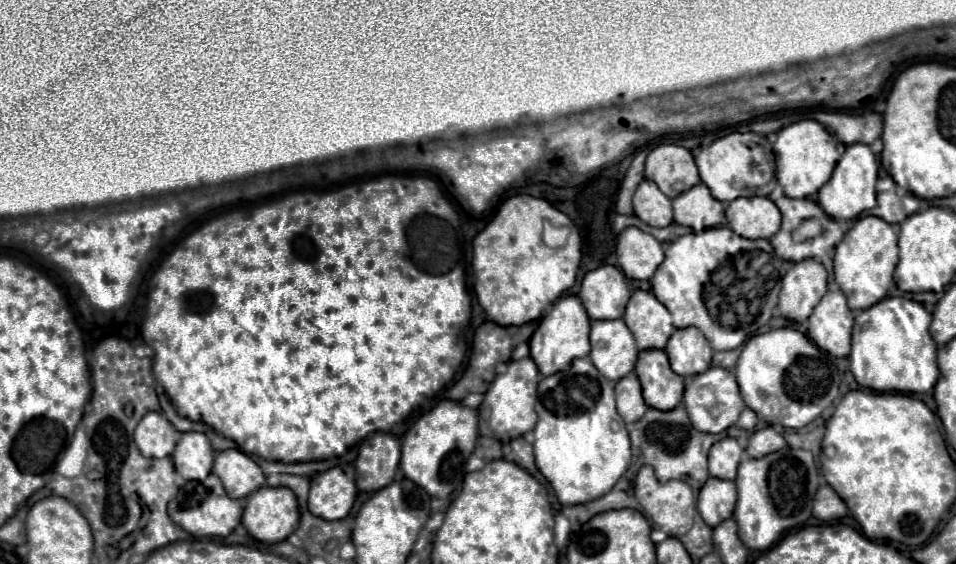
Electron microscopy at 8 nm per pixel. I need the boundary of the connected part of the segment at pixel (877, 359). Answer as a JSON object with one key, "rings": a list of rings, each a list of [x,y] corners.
{"rings":[[[885,297],[861,311],[853,325],[853,349],[849,355],[851,373],[857,383],[873,391],[927,393],[939,379],[937,345],[929,333],[931,313],[917,301]]]}

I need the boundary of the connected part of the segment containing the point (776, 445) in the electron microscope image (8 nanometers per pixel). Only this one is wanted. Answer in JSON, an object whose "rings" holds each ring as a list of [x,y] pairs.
{"rings":[[[763,427],[759,431],[755,431],[749,439],[749,447],[747,447],[747,455],[749,457],[763,457],[769,455],[771,451],[779,451],[783,449],[787,443],[783,439],[783,435],[779,433],[779,429],[775,427]]]}

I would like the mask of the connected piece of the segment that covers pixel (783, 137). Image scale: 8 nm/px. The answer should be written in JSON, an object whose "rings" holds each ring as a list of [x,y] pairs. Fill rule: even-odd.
{"rings":[[[799,121],[783,127],[777,133],[777,141],[773,143],[775,165],[777,165],[777,181],[783,187],[787,197],[805,199],[815,195],[831,177],[839,157],[839,139],[831,135],[821,123],[817,121]]]}

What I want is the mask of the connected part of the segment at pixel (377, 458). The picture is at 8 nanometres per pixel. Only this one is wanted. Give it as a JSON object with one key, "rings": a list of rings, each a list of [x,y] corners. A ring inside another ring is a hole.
{"rings":[[[389,433],[369,435],[361,443],[355,461],[357,487],[367,493],[387,487],[387,483],[393,481],[395,469],[399,465],[399,457],[401,457],[399,449],[401,449],[399,439]]]}

